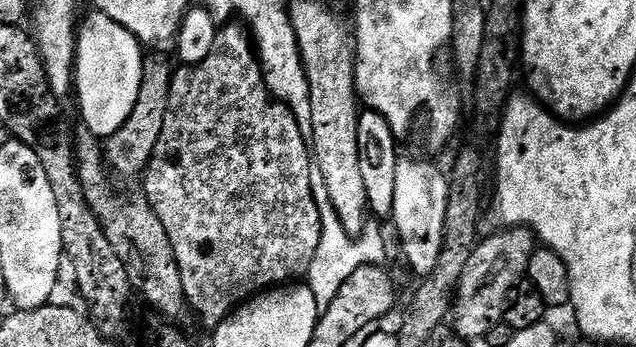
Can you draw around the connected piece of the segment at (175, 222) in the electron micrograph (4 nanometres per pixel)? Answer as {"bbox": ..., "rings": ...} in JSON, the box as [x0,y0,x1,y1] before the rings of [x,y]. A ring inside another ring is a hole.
{"bbox":[142,22,322,330],"rings":[[[236,22],[225,23],[217,31],[214,46],[201,64],[180,66],[173,71],[164,124],[170,124],[170,146],[182,148],[182,156],[178,156],[178,160],[162,160],[162,137],[158,138],[158,146],[148,163],[142,185],[169,235],[169,242],[173,244],[173,254],[183,283],[200,303],[200,312],[208,330],[216,329],[245,300],[273,286],[284,286],[303,277],[316,257],[322,238],[321,205],[316,204],[316,196],[312,193],[314,156],[309,141],[305,133],[304,136],[300,133],[294,117],[283,116],[268,101],[270,89],[266,73],[249,33],[245,32]],[[240,124],[248,126],[250,140],[254,140],[250,150],[256,160],[256,176],[250,176],[248,184],[242,184],[242,174],[232,174],[230,162],[226,162],[228,152],[222,150],[222,136],[226,138],[226,128],[236,128]],[[190,140],[200,144],[204,150],[194,148],[194,152],[190,152],[186,146]],[[276,200],[280,200],[280,212],[272,216],[272,212],[268,212],[268,204],[276,204]]]}

